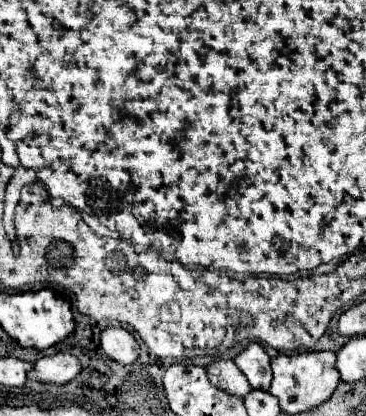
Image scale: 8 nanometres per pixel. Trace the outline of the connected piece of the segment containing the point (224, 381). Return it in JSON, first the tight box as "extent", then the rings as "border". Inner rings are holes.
{"extent":[207,361,253,399],"border":[[[215,361],[207,365],[207,373],[209,373],[209,381],[215,387],[231,395],[237,395],[241,399],[245,399],[253,391],[253,387],[249,385],[249,381],[243,377],[241,369],[233,361]]]}

